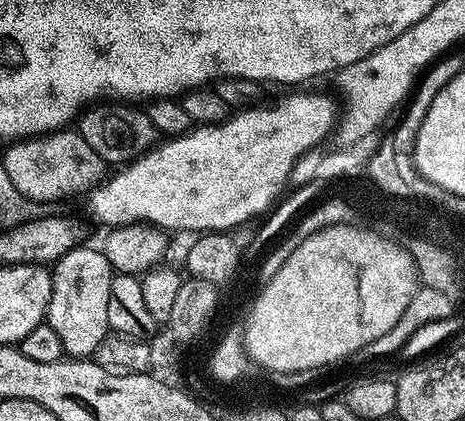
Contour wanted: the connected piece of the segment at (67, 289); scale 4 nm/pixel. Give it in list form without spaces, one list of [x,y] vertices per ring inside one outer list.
[[[79,244],[67,252],[59,262],[53,263],[50,279],[52,296],[46,309],[45,321],[60,338],[63,351],[71,358],[89,359],[96,348],[111,333],[108,324],[108,288],[114,274],[109,260],[101,249],[93,250]]]

